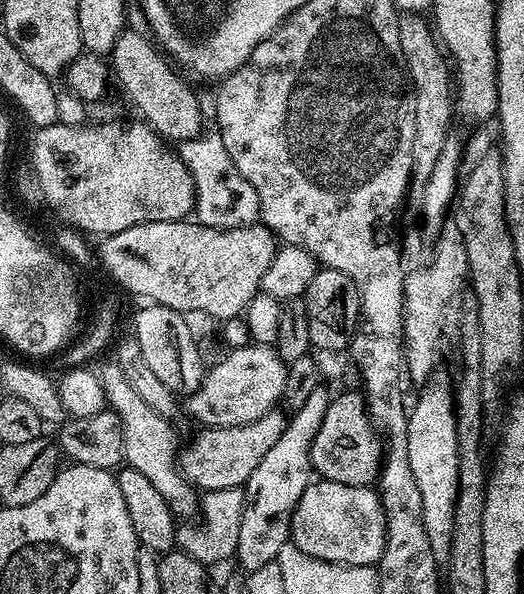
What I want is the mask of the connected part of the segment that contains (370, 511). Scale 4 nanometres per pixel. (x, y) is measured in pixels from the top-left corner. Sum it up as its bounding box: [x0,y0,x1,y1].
[290,478,386,567]

